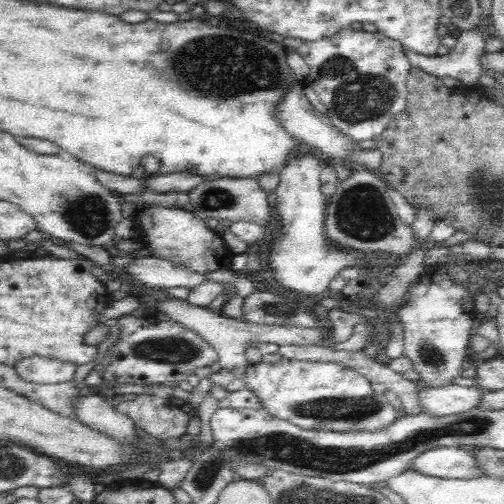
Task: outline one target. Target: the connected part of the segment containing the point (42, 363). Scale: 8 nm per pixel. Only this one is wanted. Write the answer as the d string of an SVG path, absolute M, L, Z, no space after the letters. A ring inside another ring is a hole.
M31 356L16 363L13 369L23 382L28 382L32 386L44 386L73 381L76 365L56 359Z

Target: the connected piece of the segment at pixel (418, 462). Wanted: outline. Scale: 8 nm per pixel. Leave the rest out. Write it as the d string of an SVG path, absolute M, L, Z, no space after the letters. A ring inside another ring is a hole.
M434 446L410 462L410 470L436 478L476 478L484 476L474 455L458 446Z

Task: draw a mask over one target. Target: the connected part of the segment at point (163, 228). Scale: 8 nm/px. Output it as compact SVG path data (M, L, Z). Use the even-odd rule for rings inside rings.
M156 204L143 205L136 210L131 216L134 224L132 236L137 234L137 238L132 241L141 243L142 247L150 251L150 256L203 275L231 268L235 254L224 238L191 211L185 208L164 208Z

